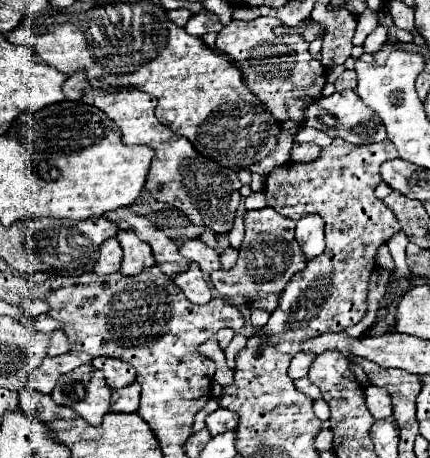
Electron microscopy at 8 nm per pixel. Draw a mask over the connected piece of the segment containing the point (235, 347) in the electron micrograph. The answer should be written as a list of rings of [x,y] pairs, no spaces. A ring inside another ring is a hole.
[[[235,334],[235,338],[231,340],[231,344],[225,348],[225,358],[227,358],[227,364],[231,368],[235,368],[235,356],[245,348],[245,344],[247,344],[247,338],[241,336],[241,334]]]

